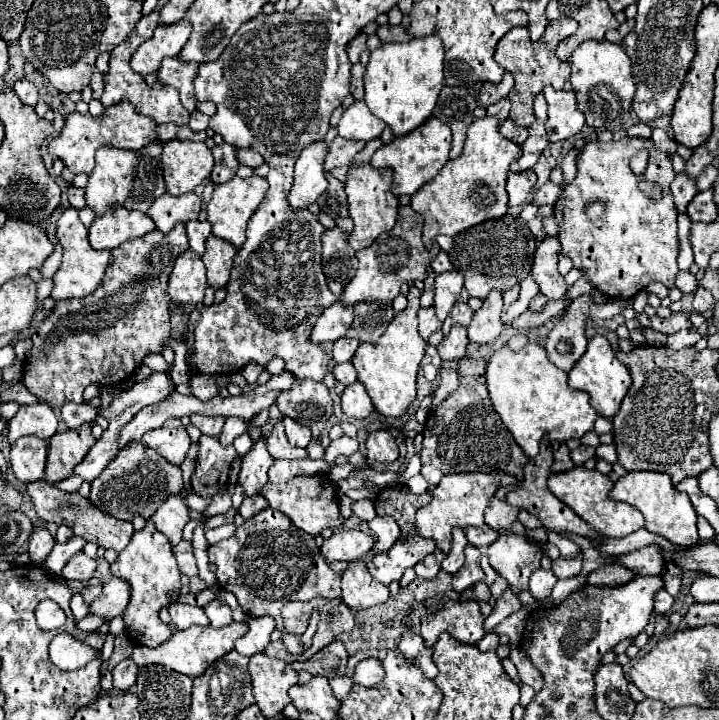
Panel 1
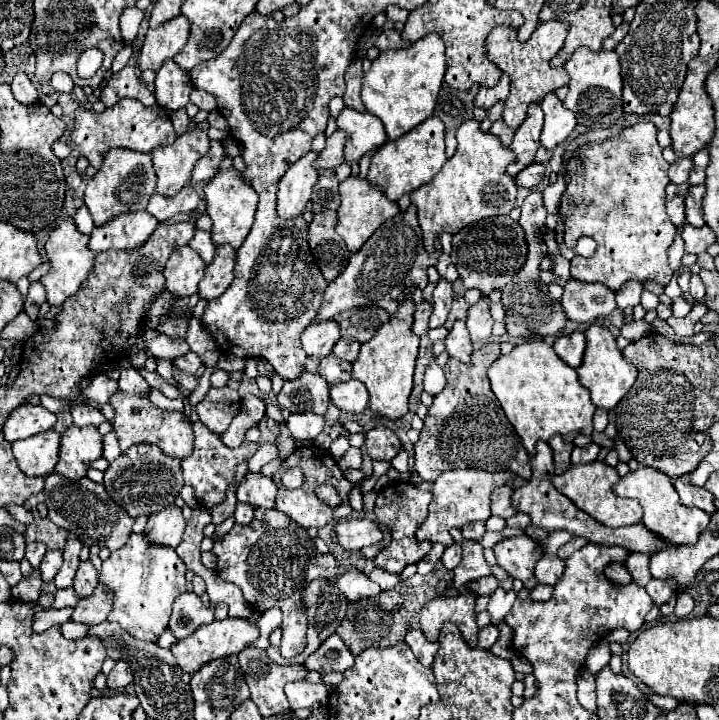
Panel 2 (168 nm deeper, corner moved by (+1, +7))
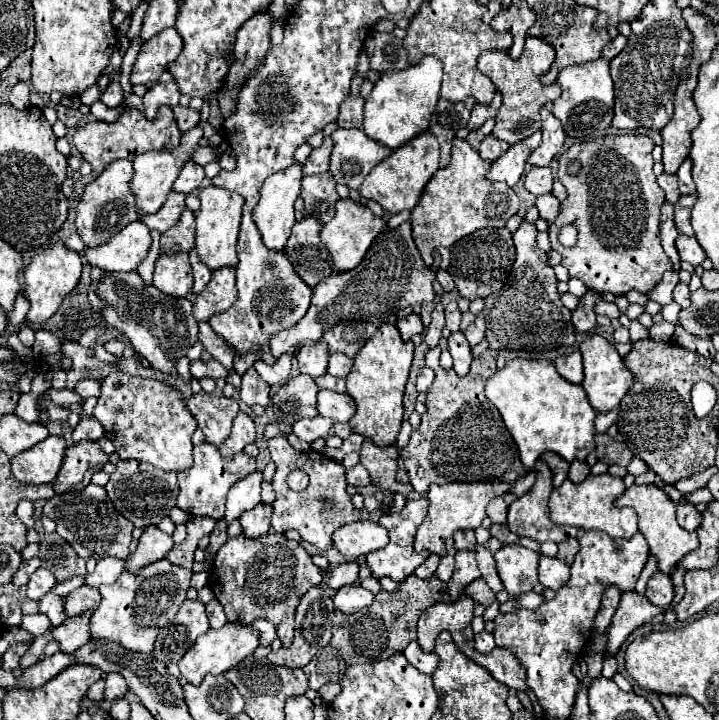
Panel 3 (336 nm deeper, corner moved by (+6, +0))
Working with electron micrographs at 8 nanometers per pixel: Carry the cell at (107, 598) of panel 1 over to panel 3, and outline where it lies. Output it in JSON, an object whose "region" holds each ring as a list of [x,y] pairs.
{"region":[[[86,611],[84,615],[68,617],[62,625],[54,627],[54,639],[60,643],[60,651],[76,651],[90,639],[90,615],[92,611]]]}

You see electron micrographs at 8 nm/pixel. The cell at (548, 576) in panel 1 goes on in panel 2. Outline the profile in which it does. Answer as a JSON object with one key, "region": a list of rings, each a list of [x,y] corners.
{"region":[[[545,554],[535,568],[535,576],[539,584],[549,584],[549,586],[555,586],[557,580],[563,576],[563,572],[565,572],[565,560],[553,554]]]}

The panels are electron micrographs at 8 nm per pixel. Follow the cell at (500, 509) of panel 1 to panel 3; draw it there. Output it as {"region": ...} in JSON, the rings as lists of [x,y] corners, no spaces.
{"region":[[[504,497],[492,499],[492,501],[488,503],[488,509],[486,509],[488,517],[492,519],[492,523],[500,523],[500,525],[506,523],[506,511],[508,511],[508,503],[506,503]]]}

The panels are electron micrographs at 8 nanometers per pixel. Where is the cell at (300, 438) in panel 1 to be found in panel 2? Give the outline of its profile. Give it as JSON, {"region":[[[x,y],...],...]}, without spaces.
{"region":[[[291,414],[287,418],[287,428],[293,438],[297,440],[313,440],[317,434],[321,434],[325,424],[325,418],[319,414]]]}

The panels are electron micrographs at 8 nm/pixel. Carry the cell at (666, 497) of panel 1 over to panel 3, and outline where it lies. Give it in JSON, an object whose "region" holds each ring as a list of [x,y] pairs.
{"region":[[[632,485],[618,499],[616,507],[632,507],[638,513],[638,531],[648,541],[650,553],[656,555],[660,571],[670,575],[678,561],[682,561],[690,551],[698,547],[698,535],[684,531],[676,521],[676,503],[658,485]]]}

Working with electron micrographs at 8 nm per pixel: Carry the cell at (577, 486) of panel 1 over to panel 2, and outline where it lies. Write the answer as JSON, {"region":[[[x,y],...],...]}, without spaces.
{"region":[[[593,462],[593,464],[575,464],[571,466],[567,472],[553,476],[553,486],[565,494],[579,510],[587,512],[591,518],[595,518],[597,522],[609,526],[609,528],[621,528],[621,526],[633,526],[641,522],[643,510],[639,506],[637,500],[629,500],[629,498],[621,498],[617,496],[611,488],[613,484],[619,482],[619,474],[615,468],[607,466],[605,462]]]}

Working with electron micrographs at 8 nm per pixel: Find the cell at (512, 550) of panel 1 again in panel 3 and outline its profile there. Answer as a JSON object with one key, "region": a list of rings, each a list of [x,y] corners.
{"region":[[[504,545],[494,553],[498,575],[504,583],[504,589],[514,597],[538,583],[538,559],[540,553],[524,549],[522,545]]]}

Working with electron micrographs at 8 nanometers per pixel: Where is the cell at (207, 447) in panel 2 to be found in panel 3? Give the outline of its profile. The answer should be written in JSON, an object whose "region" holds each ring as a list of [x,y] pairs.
{"region":[[[200,443],[194,445],[194,465],[186,471],[178,473],[178,483],[180,483],[180,495],[178,495],[178,507],[184,509],[190,515],[208,515],[212,519],[222,519],[224,517],[224,503],[226,503],[226,493],[228,489],[248,473],[256,471],[254,457],[246,455],[244,451],[234,457],[222,457],[218,447],[212,443]]]}

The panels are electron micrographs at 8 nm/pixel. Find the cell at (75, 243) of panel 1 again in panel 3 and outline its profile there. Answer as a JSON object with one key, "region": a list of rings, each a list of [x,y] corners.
{"region":[[[56,241],[46,251],[34,255],[32,263],[26,267],[24,273],[24,295],[30,301],[30,311],[26,315],[26,321],[32,325],[40,325],[46,319],[50,319],[62,305],[64,297],[78,285],[80,273],[82,273],[82,259],[76,251],[68,249],[64,241]]]}

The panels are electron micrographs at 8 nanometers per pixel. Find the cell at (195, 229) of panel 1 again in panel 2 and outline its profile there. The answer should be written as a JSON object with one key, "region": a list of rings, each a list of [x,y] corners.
{"region":[[[197,230],[193,240],[189,242],[189,246],[205,260],[205,264],[211,264],[213,262],[213,256],[215,256],[215,246],[211,242],[211,236],[209,232],[203,232],[203,230]]]}

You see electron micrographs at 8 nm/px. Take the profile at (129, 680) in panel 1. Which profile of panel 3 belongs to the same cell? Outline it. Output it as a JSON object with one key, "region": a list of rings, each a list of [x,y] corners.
{"region":[[[108,673],[104,679],[106,679],[104,699],[106,699],[106,701],[122,699],[124,693],[128,691],[128,687],[126,687],[126,683],[124,683],[124,677],[122,677],[122,675],[116,675],[116,673]]]}

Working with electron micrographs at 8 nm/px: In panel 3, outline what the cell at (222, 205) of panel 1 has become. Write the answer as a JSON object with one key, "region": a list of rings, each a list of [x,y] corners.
{"region":[[[204,187],[200,191],[200,211],[196,213],[196,249],[202,259],[212,271],[220,269],[224,265],[236,265],[236,241],[238,241],[238,231],[240,231],[240,219],[242,219],[242,207],[244,207],[244,197],[220,187]]]}

